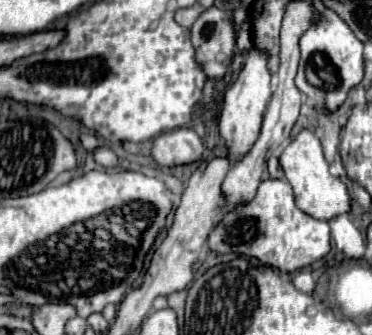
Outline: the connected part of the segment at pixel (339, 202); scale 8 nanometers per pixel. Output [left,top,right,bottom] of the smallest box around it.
[280,130,352,222]

